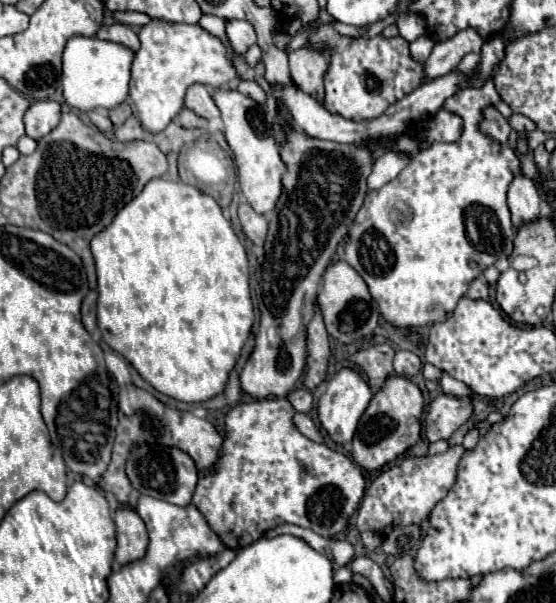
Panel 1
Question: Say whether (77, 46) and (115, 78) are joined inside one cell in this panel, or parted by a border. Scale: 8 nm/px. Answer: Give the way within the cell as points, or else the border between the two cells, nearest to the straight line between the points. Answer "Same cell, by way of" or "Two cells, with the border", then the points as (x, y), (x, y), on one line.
Same cell, by way of (96, 64)

